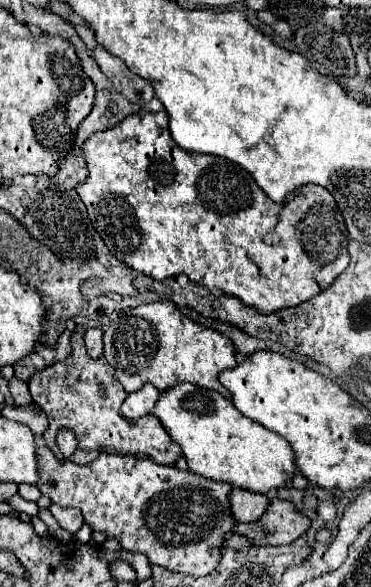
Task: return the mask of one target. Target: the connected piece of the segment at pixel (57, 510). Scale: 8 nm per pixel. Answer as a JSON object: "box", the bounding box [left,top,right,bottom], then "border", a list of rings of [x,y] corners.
{"box":[49,505,83,535],"border":[[[51,505],[49,511],[51,511],[51,515],[55,517],[55,521],[59,523],[59,527],[65,529],[65,531],[69,531],[69,533],[73,533],[73,535],[83,527],[83,515],[81,515],[79,509]]]}

